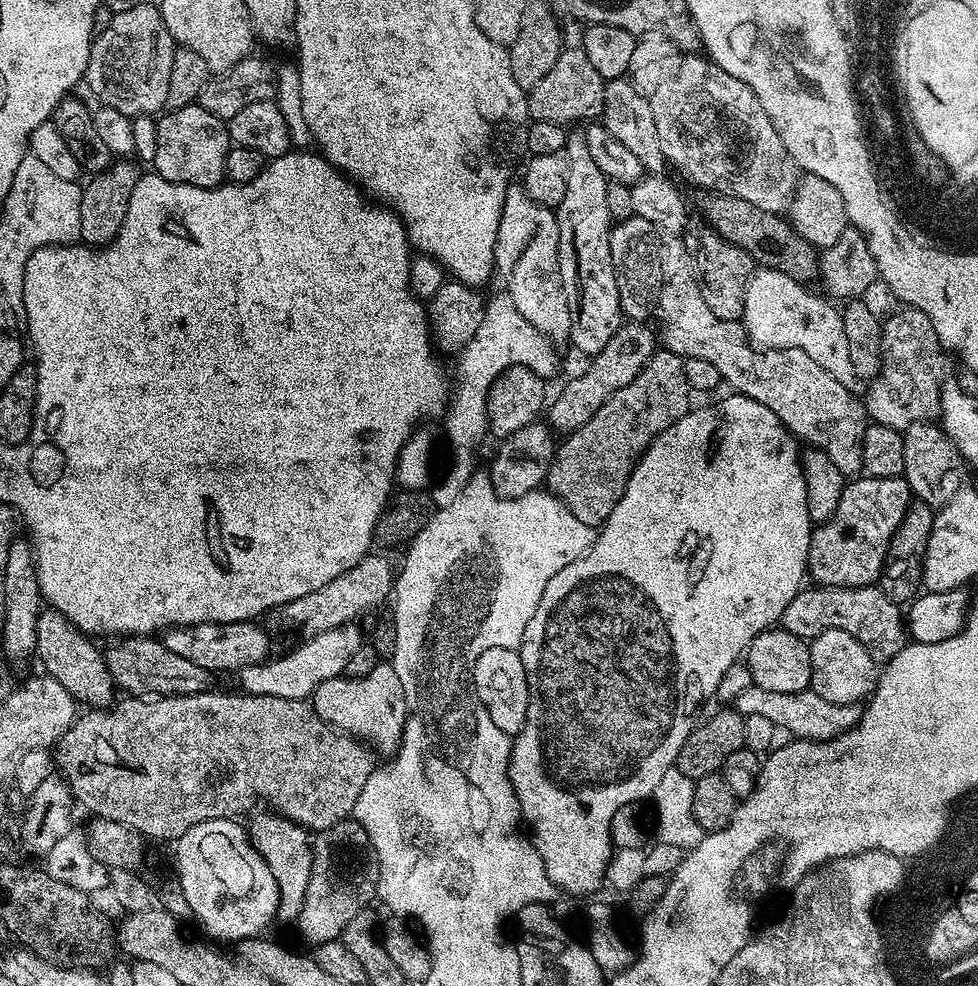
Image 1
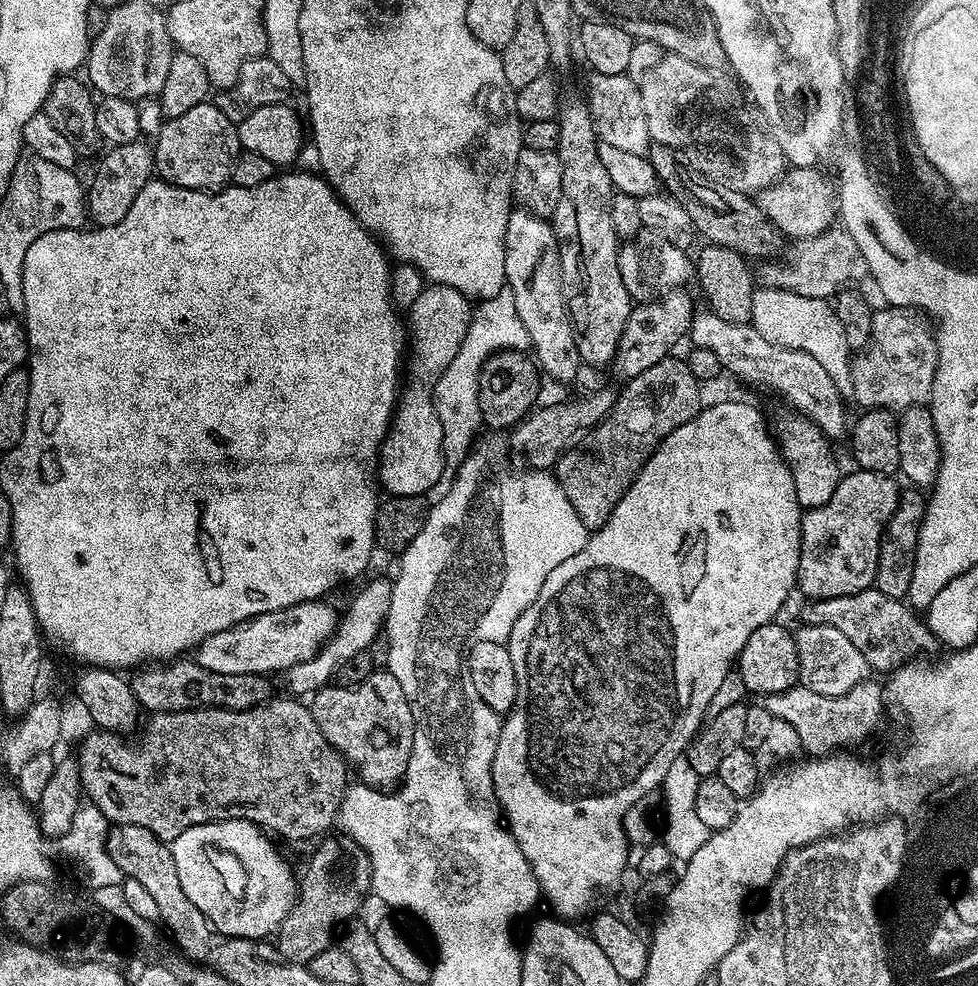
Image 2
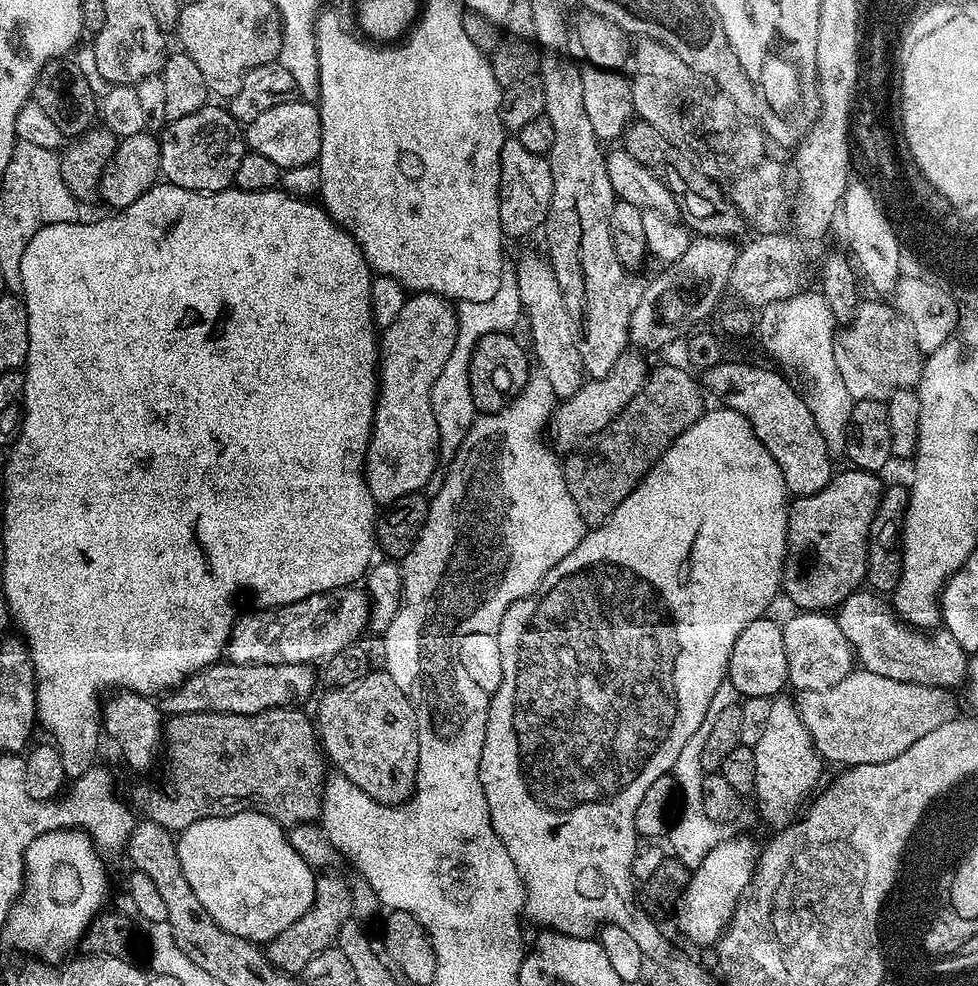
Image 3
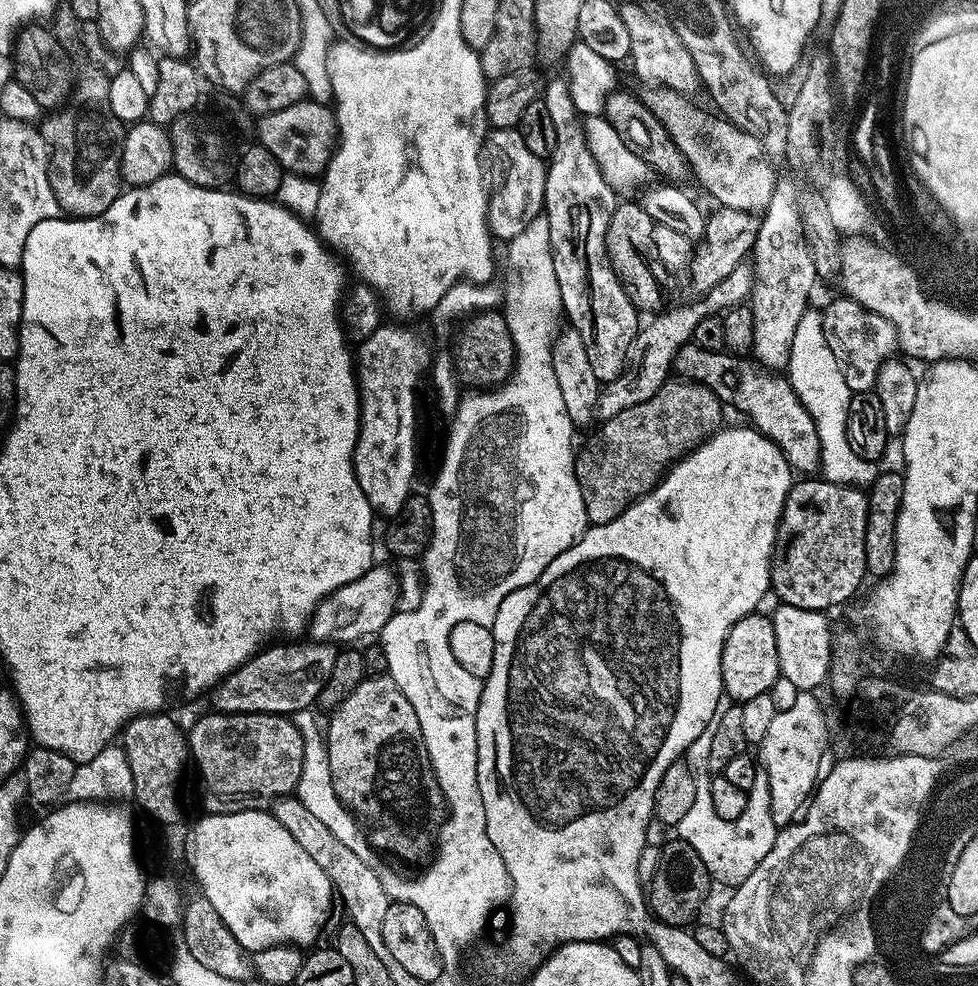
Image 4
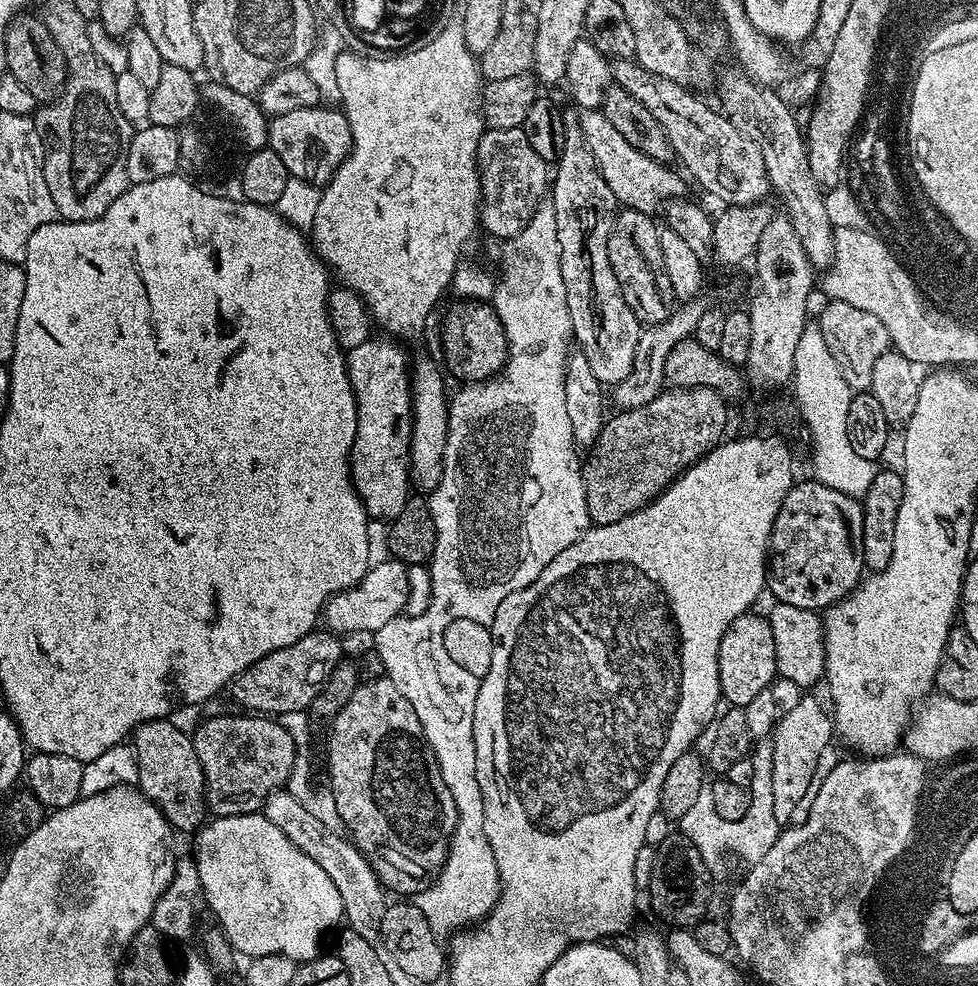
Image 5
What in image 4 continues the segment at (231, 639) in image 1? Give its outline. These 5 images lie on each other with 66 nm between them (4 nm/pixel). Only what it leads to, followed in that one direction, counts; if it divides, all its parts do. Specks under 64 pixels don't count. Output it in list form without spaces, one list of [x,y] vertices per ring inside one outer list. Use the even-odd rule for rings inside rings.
[[[373,566],[362,578],[334,590],[328,599],[317,604],[310,617],[306,632],[316,642],[335,642],[340,646],[348,646],[352,640],[360,640],[367,632],[379,633],[387,620],[394,615],[397,589],[394,576],[384,568]],[[337,640],[337,641],[336,641]],[[340,643],[340,644],[339,644]]]

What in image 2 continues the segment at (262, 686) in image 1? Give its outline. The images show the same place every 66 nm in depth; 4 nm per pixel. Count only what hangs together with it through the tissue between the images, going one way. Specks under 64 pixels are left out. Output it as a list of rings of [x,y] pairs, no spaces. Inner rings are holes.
[[[380,576],[377,580],[372,580],[356,597],[352,600],[348,616],[339,621],[336,625],[336,631],[332,637],[324,641],[322,647],[317,648],[316,652],[310,658],[298,660],[291,668],[287,669],[288,688],[293,697],[304,698],[309,694],[325,687],[335,677],[338,666],[346,662],[349,658],[354,658],[354,654],[367,652],[370,642],[385,627],[388,611],[390,610],[390,598],[392,597],[392,580],[389,577]]]

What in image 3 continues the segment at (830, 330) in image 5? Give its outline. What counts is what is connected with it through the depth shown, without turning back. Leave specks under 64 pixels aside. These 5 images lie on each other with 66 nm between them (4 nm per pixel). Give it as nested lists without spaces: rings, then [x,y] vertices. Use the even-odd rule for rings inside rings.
[[[861,299],[851,320],[837,331],[834,338],[834,362],[838,365],[838,374],[842,374],[842,382],[846,390],[850,390],[853,401],[882,400],[887,401],[899,388],[915,389],[920,383],[920,375],[924,369],[925,357],[912,337],[909,321],[905,320],[891,303],[883,304],[883,299]]]

